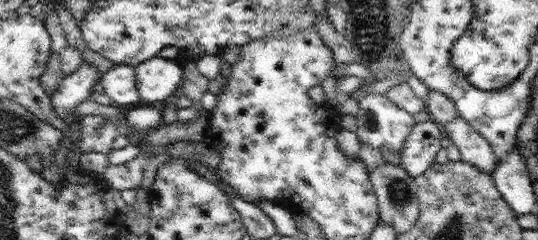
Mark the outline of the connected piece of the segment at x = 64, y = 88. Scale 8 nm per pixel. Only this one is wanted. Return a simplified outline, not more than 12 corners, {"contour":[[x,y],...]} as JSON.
{"contour":[[85,61],[51,95],[57,116],[75,113],[102,73]]}

